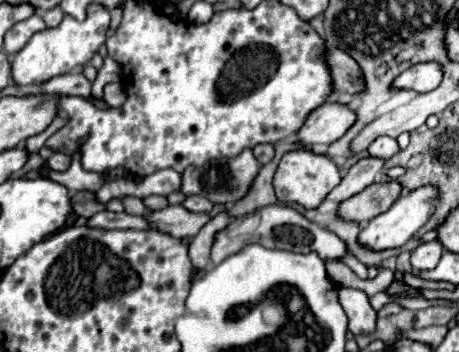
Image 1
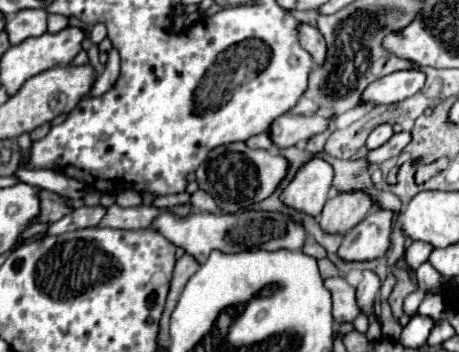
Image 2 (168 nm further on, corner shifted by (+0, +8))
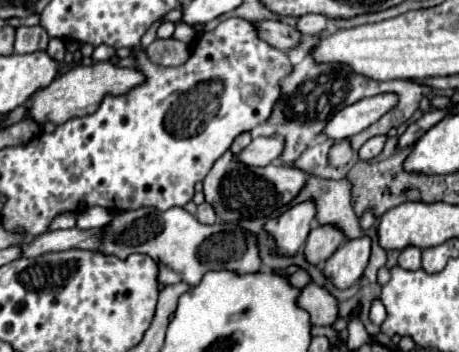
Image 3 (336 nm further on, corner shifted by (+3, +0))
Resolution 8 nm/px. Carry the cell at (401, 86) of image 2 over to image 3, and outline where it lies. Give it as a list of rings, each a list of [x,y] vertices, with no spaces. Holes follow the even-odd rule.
[[[379,94],[371,98],[363,98],[343,110],[339,110],[323,128],[323,134],[327,134],[331,140],[345,140],[373,122],[377,122],[385,112],[389,112],[397,104],[395,94]]]

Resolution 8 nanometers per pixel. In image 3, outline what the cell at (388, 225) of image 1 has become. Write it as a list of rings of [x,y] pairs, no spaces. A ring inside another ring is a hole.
[[[363,236],[357,240],[347,240],[335,250],[331,260],[327,258],[327,262],[323,266],[323,274],[327,278],[331,278],[331,282],[337,288],[345,290],[345,288],[353,286],[357,280],[361,280],[363,270],[369,260],[369,252],[371,252],[369,238]]]

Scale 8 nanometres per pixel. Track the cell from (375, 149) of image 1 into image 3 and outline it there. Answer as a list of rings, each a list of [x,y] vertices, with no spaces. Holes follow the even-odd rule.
[[[373,136],[373,138],[369,138],[369,140],[361,146],[361,150],[359,150],[359,158],[361,158],[361,160],[373,160],[373,158],[383,150],[385,140],[387,140],[387,136]]]

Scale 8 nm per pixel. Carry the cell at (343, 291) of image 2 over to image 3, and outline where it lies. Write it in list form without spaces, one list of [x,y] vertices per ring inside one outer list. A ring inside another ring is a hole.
[[[307,284],[301,288],[297,304],[309,312],[313,326],[331,326],[337,318],[337,300],[317,284]]]

